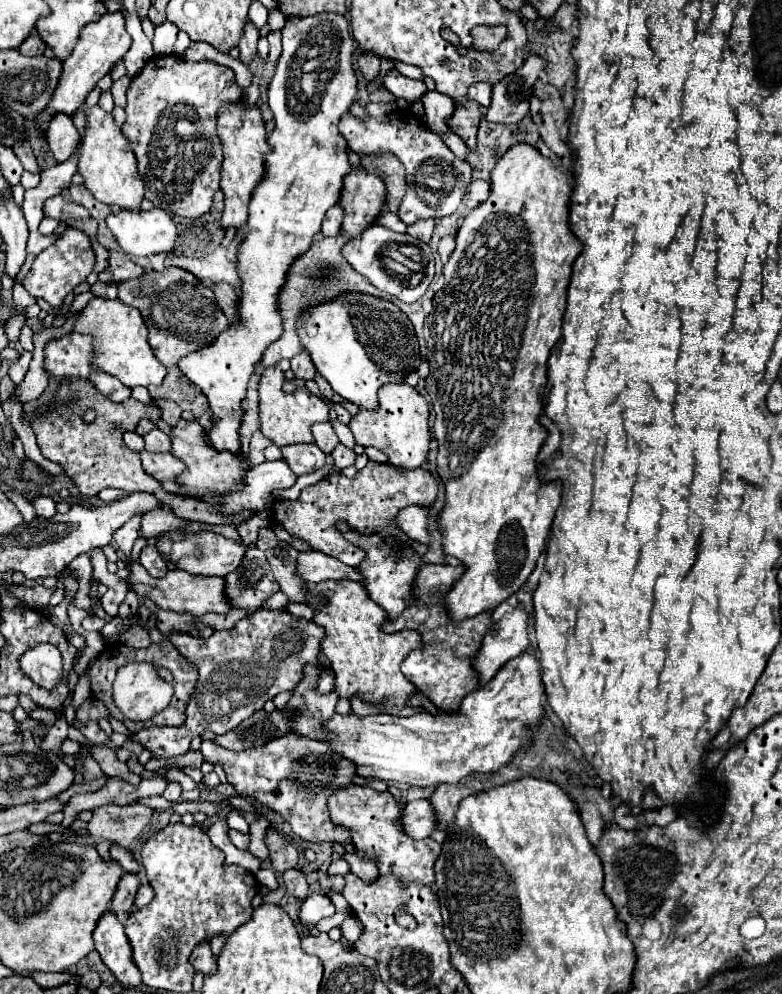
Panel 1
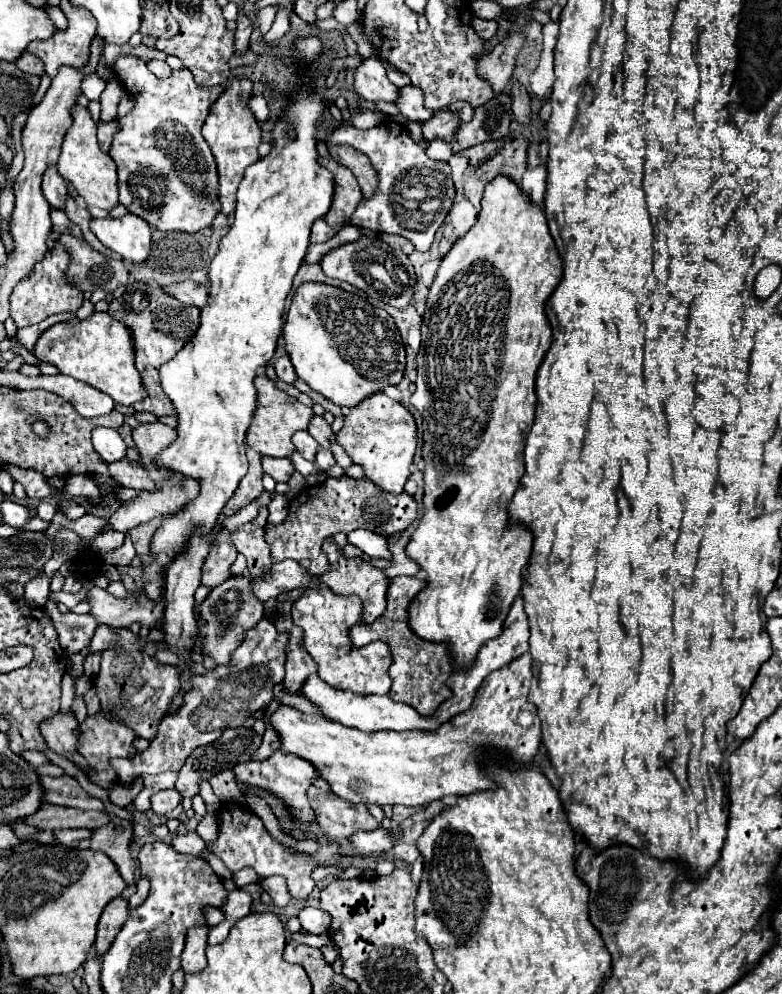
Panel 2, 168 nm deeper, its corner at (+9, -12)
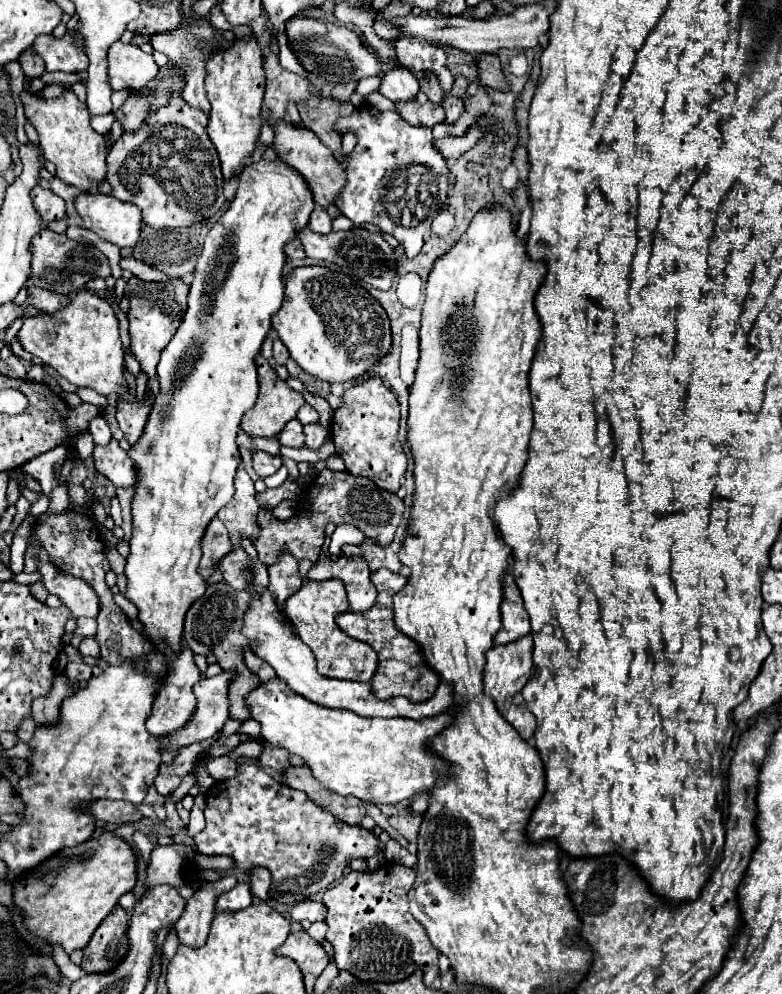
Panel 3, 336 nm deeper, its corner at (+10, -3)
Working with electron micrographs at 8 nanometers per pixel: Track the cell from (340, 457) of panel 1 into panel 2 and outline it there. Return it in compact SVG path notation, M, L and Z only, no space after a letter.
M319 447L319 449L317 449L315 463L317 463L317 467L319 467L321 471L327 471L329 467L333 467L333 465L335 465L335 459L333 459L333 455L331 455L331 451L329 451L329 449Z

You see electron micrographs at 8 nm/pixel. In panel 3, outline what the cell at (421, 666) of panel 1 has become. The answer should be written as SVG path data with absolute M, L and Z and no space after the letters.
M380 568L378 572L372 572L370 580L372 580L372 584L378 590L376 604L370 610L366 610L366 612L344 612L344 614L338 614L336 616L336 624L348 636L370 644L378 652L380 664L378 664L378 670L376 670L370 686L372 686L372 692L376 696L380 696L380 700L388 700L388 698L394 698L394 696L406 696L412 702L424 702L436 692L440 676L438 676L438 672L434 672L426 664L422 648L412 638L404 636L396 628L394 612L392 612L392 598L396 596L396 592L400 592L404 588L408 578L402 576L402 574L396 574L396 572L390 572L386 568Z

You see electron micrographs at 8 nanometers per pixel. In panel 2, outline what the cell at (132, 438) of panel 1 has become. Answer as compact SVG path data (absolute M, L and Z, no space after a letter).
M97 427L93 429L93 447L103 461L119 461L125 457L125 443L115 429Z

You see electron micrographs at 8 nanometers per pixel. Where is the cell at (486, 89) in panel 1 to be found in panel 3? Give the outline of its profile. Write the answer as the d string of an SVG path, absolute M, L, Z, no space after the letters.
M459 98L444 100L442 106L444 106L444 110L446 110L446 122L448 122L448 124L456 122L465 111L464 102Z

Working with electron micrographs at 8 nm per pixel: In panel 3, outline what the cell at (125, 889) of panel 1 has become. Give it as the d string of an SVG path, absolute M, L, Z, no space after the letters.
M122 906L112 910L108 920L102 920L100 928L94 932L92 940L84 948L82 968L86 972L106 972L112 970L128 952L126 940L126 926L128 926L128 912Z

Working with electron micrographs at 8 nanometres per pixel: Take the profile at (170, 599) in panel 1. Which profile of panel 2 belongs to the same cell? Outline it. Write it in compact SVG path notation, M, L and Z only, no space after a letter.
M91 587L87 591L85 601L91 605L89 615L99 623L107 627L129 627L131 623L141 623L147 627L153 627L157 621L163 619L163 601L149 601L143 591L139 599L133 595L127 595L125 599L115 599L111 593L99 587Z

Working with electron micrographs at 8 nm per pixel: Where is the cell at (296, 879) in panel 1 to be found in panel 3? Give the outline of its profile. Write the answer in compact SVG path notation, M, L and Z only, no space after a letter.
M256 868L250 876L252 894L258 896L260 900L268 900L270 898L270 886L272 886L272 874L268 872L268 868Z

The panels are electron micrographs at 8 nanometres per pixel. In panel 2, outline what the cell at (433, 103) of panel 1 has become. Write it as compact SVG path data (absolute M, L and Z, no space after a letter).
M405 85L399 89L399 97L397 97L395 105L411 121L427 121L429 117L433 117L433 111L425 109L425 105L423 105L421 89L417 89L413 85Z

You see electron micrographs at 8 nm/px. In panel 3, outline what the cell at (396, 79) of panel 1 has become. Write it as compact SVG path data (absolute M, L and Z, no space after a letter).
M292 16L286 22L286 36L300 64L312 76L322 78L330 84L342 84L342 82L354 82L354 80L358 82L362 78L382 74L380 60L370 52L364 40L356 32L348 30L346 26L336 26L334 22L320 22L318 18Z

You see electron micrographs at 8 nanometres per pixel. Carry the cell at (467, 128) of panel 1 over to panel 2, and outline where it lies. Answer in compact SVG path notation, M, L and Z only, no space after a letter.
M437 111L429 121L421 121L421 131L425 141L433 141L435 137L445 137L447 141L453 141L453 133L457 133L461 121L457 121L457 115L451 111Z

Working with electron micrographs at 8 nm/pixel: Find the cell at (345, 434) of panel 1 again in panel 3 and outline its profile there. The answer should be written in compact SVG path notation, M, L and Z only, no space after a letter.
M304 404L300 410L298 410L298 416L296 416L304 426L306 424L318 424L318 420L320 420L320 416L318 416L318 412L310 406L310 404Z

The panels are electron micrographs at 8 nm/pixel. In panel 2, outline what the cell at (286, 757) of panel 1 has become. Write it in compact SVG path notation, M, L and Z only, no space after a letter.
M275 751L273 757L269 757L267 761L247 761L237 765L233 771L241 783L265 787L281 801L285 801L291 807L291 813L295 815L299 827L307 827L309 821L313 819L311 807L307 807L307 789L311 787L311 781L319 777L319 773L313 769L313 765L309 765L309 761L301 761L293 755L283 755L281 751Z

